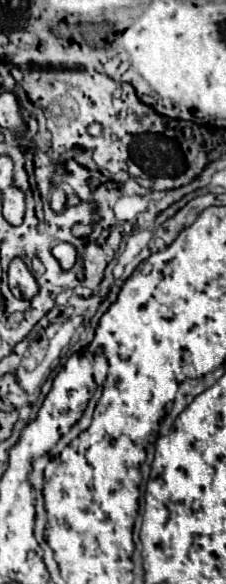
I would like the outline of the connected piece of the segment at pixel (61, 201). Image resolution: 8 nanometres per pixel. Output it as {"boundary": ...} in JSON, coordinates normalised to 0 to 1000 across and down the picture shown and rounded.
{"boundary":[[[243,324],[243,327],[235,327],[235,337],[226,337],[226,344],[217,344],[217,354],[261,365],[261,361],[288,361],[296,351],[314,354],[314,351],[341,351],[341,348],[350,348],[350,337],[341,337],[341,334],[296,337],[279,324]]]}

